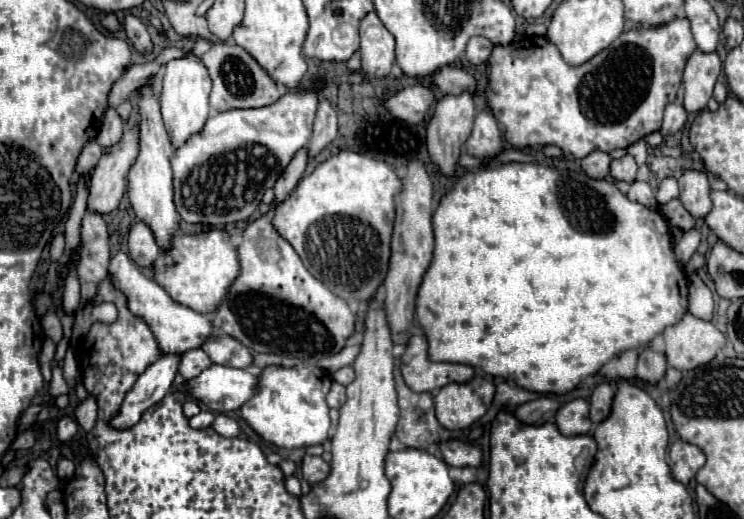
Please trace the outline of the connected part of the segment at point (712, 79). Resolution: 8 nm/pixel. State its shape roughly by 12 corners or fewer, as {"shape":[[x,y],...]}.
{"shape":[[695,50],[683,74],[683,106],[701,112],[721,72],[717,52]]}

